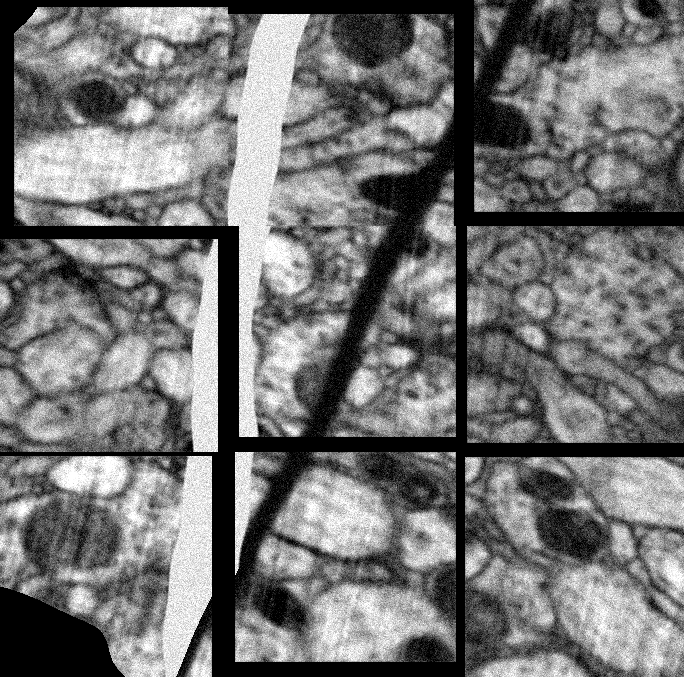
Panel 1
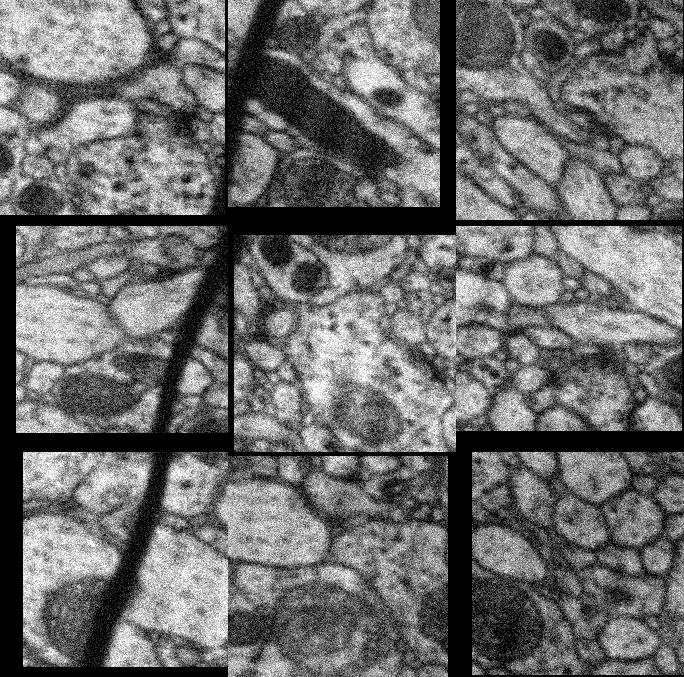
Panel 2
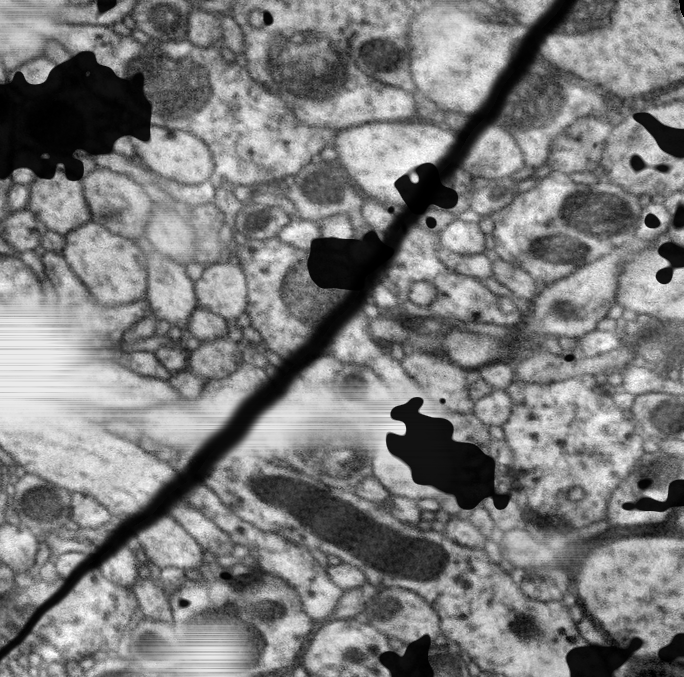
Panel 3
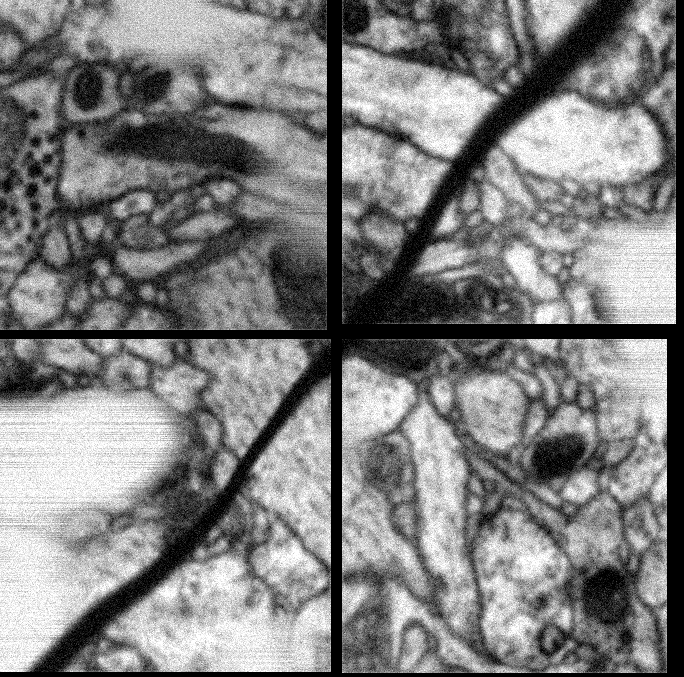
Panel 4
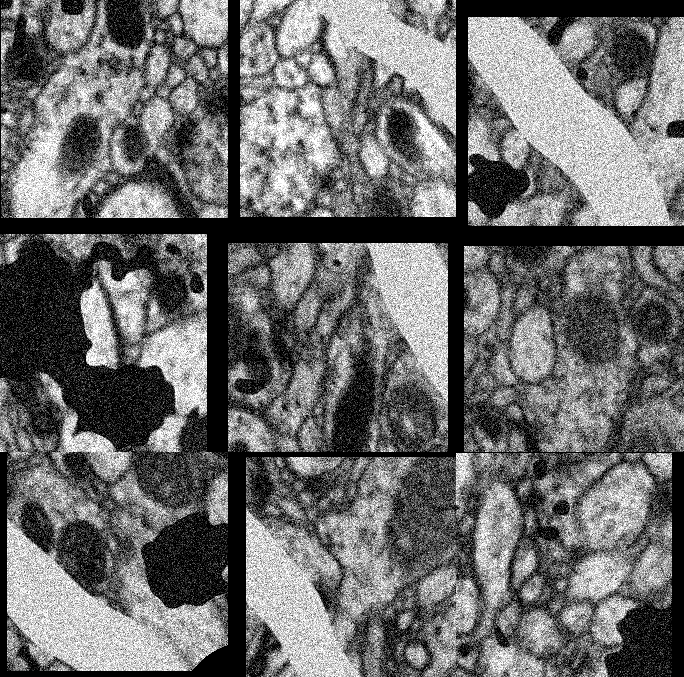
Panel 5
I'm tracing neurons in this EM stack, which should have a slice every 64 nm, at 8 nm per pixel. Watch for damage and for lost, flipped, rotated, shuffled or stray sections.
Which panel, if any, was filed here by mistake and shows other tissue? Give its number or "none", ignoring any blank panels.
4

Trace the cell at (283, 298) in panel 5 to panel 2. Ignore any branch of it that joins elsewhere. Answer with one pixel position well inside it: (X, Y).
(526, 139)

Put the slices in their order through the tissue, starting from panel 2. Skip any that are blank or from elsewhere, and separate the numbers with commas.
2, 1, 3, 5

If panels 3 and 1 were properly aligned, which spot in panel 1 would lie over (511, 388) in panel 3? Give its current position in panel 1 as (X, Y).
(548, 326)

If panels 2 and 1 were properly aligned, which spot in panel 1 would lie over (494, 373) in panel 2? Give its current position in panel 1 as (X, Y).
(156, 333)

